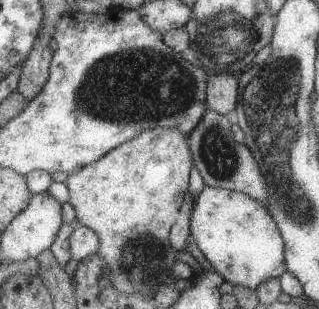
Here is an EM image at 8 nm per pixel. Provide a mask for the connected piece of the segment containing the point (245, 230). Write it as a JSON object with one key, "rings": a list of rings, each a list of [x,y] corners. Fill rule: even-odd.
{"rings":[[[203,186],[194,198],[189,234],[199,251],[223,281],[254,290],[267,278],[286,272],[284,241],[264,206],[244,193]]]}

